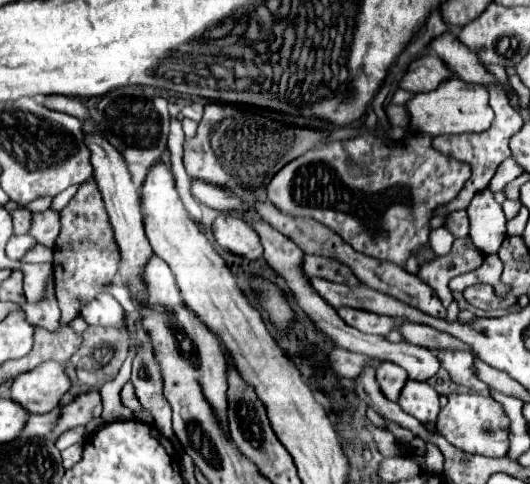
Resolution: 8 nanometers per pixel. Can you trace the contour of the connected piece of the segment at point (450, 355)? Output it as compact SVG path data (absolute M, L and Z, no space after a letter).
M441 350L437 352L439 364L451 374L453 382L467 386L475 392L481 394L489 394L489 386L485 382L481 382L473 372L471 372L471 364L473 364L473 354L471 352L461 352L461 350Z

